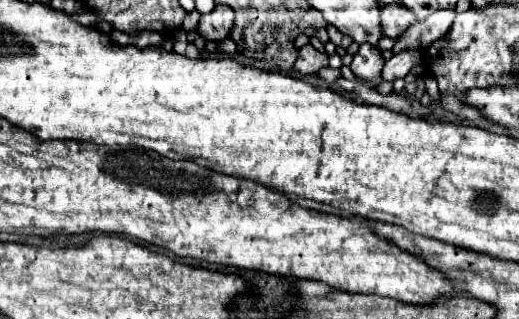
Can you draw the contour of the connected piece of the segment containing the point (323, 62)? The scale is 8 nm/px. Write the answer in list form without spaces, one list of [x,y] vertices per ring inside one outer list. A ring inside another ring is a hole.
[[[305,45],[299,49],[299,57],[297,57],[293,69],[303,75],[313,75],[323,67],[327,67],[327,55],[313,49],[313,45]]]

